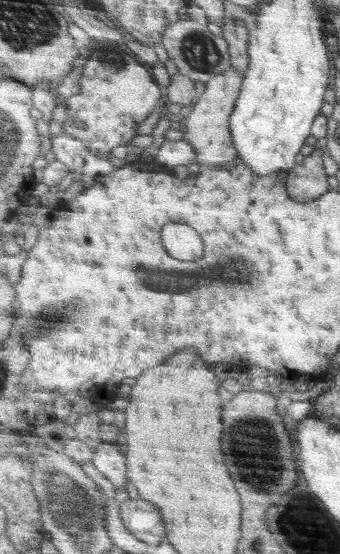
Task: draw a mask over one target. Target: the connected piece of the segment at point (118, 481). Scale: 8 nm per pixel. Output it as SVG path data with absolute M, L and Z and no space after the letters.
M102 443L96 448L93 459L97 469L104 474L117 488L130 483L129 459L123 447L118 444Z

